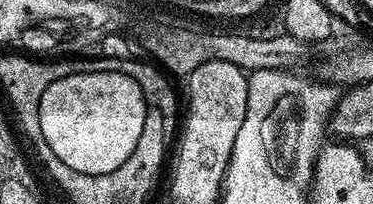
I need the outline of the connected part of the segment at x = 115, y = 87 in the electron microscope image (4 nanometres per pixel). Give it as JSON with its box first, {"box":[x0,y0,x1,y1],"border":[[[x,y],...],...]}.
{"box":[39,73,146,174],"border":[[[82,73],[71,74],[51,82],[39,102],[41,140],[44,147],[59,157],[59,162],[71,166],[71,170],[79,170],[79,174],[111,174],[111,170],[119,170],[119,166],[131,158],[131,150],[135,150],[135,142],[139,142],[139,134],[143,134],[146,111],[143,90],[139,90],[135,78],[109,78],[105,73],[93,78],[86,78]]]}

